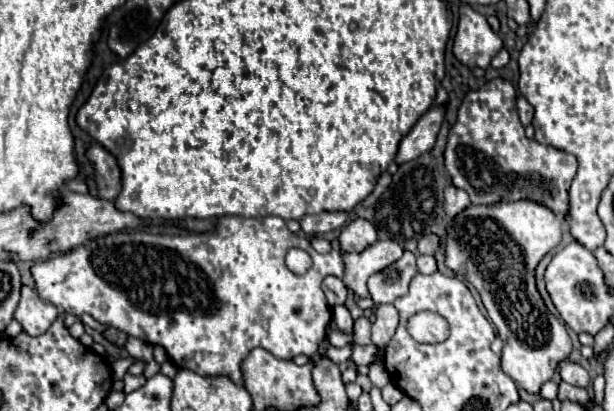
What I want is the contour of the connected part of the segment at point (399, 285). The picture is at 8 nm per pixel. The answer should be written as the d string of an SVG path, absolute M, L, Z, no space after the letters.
M404 251L404 255L390 267L380 273L374 273L368 279L370 297L376 305L380 303L394 303L400 295L408 293L410 279L418 273L416 255L412 251Z

